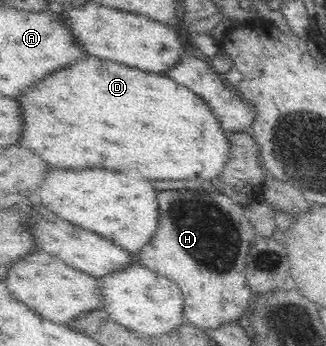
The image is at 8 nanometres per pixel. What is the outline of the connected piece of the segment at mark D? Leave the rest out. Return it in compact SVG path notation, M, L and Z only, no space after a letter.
M89 56L89 58L77 60L75 64L61 68L61 70L49 74L45 80L39 80L37 84L25 88L17 100L23 106L22 120L25 120L21 140L17 143L20 146L31 148L49 166L55 166L55 168L95 168L95 166L99 166L99 168L121 170L121 172L137 170L149 180L151 178L153 180L213 180L220 176L223 167L227 165L227 160L231 158L231 145L229 145L227 133L220 125L219 118L211 112L207 104L203 100L199 100L199 97L195 96L189 88L183 88L181 84L177 84L171 78L166 78L157 73L145 72L138 68Z

